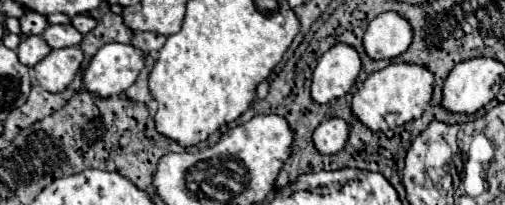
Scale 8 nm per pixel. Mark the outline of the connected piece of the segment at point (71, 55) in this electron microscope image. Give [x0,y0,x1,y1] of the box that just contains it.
[33,45,83,93]

